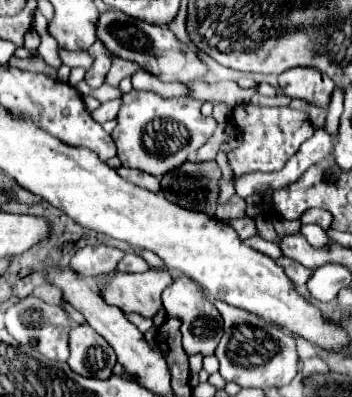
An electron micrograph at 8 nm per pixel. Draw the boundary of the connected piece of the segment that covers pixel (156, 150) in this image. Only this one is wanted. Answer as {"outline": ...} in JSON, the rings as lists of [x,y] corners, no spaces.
{"outline":[[[134,89],[122,95],[118,127],[112,133],[122,165],[156,175],[168,173],[168,169],[182,165],[188,159],[188,153],[200,149],[216,129],[216,121],[200,113],[200,105],[202,103],[196,99],[162,99],[156,93]]]}

